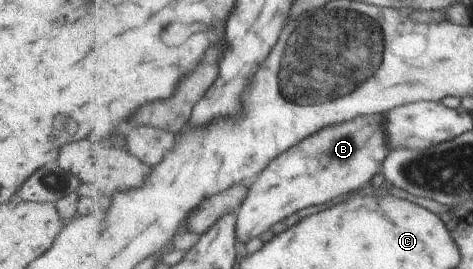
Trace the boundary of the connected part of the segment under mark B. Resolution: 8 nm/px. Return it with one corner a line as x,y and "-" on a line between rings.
387,113
356,116
353,120
322,128
280,154
252,182
248,197
237,212
236,232
244,243
271,230
295,212
347,198
365,187
381,171
392,148
386,131

